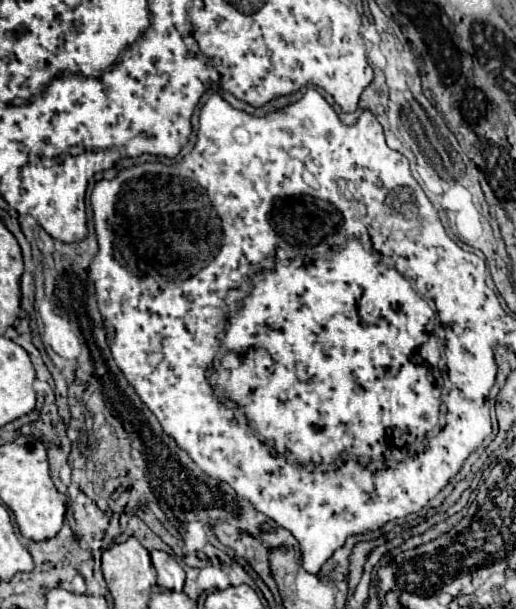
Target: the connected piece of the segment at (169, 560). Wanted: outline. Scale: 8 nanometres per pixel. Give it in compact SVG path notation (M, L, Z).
M151 550L151 560L153 566L157 570L157 584L169 590L183 590L183 582L185 582L185 572L183 568L177 564L177 560L173 556L169 556L167 552L161 550Z

